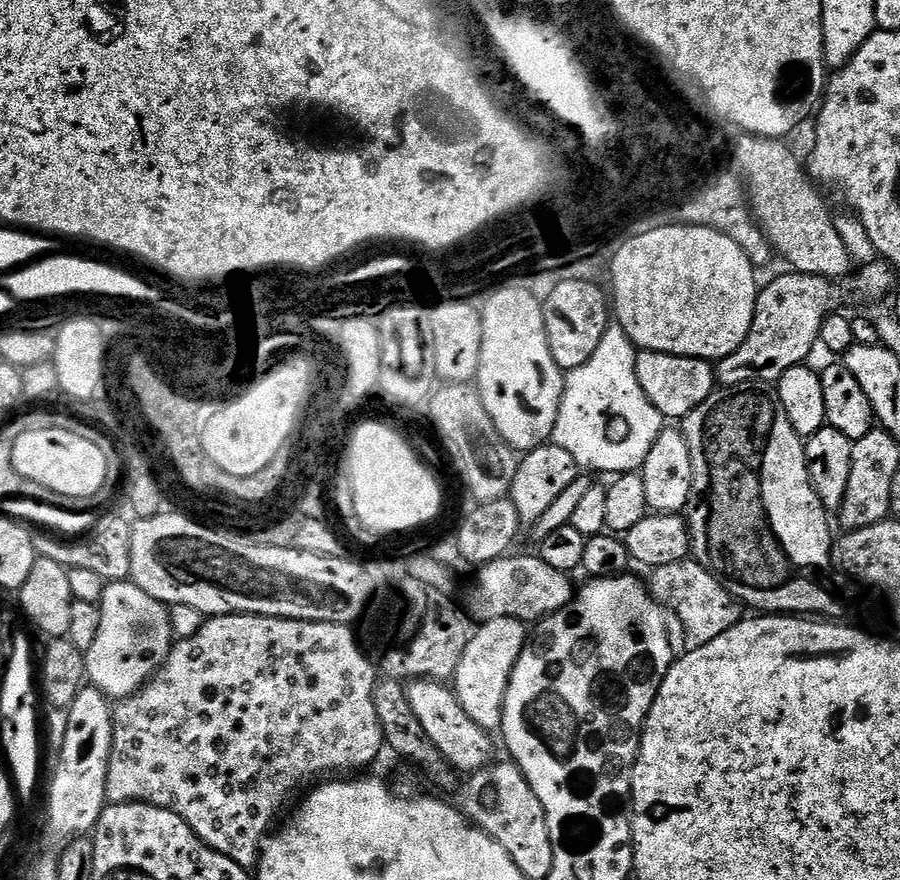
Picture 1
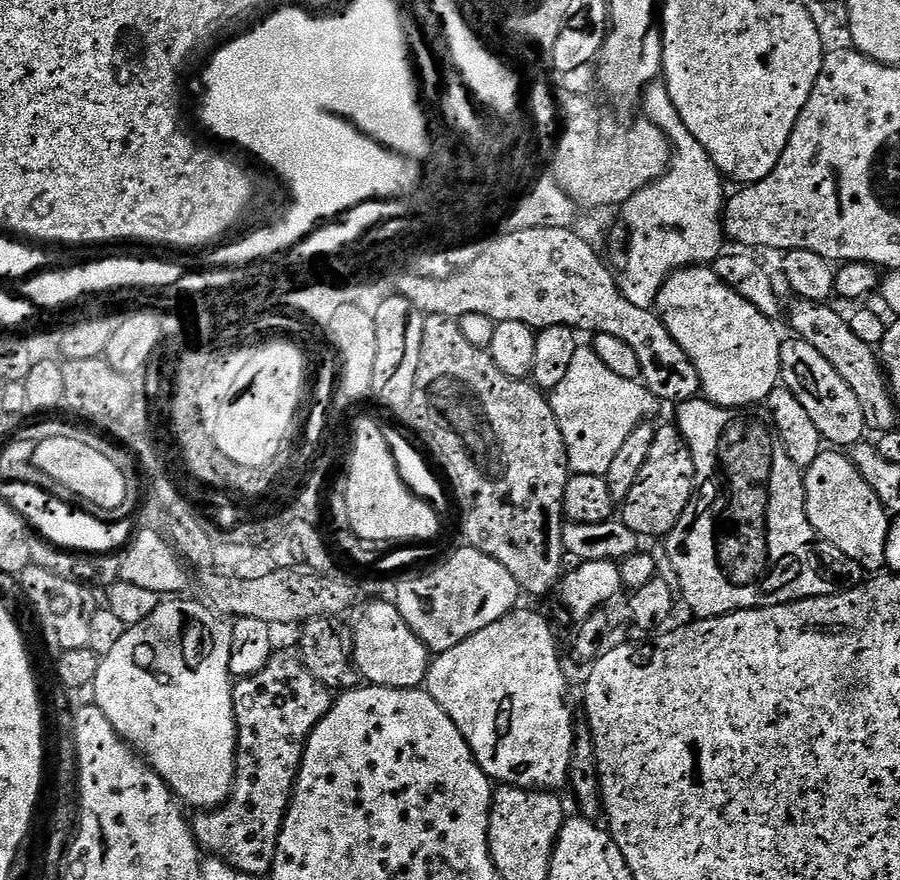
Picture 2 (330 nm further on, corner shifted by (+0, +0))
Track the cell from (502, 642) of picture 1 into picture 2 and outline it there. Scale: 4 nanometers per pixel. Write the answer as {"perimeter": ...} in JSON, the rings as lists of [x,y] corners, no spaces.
{"perimeter":[[[517,607],[486,630],[458,642],[454,650],[439,653],[428,665],[426,691],[458,726],[489,780],[527,790],[560,790],[568,784],[576,724],[568,705],[568,680],[560,665],[556,636],[542,613]]]}

